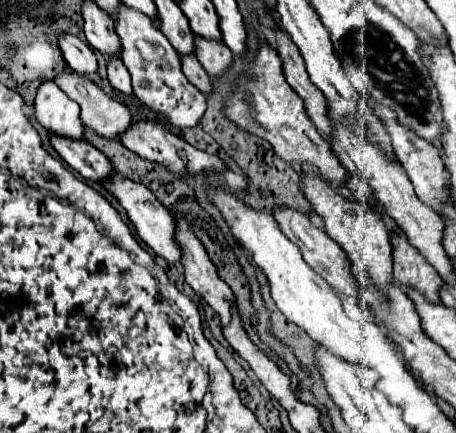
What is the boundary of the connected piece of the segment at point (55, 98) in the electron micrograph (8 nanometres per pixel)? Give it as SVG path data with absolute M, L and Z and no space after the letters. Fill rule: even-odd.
M44 80L34 98L34 116L36 120L54 134L70 136L70 138L82 138L84 124L78 116L80 108L74 100L70 100L56 82Z

